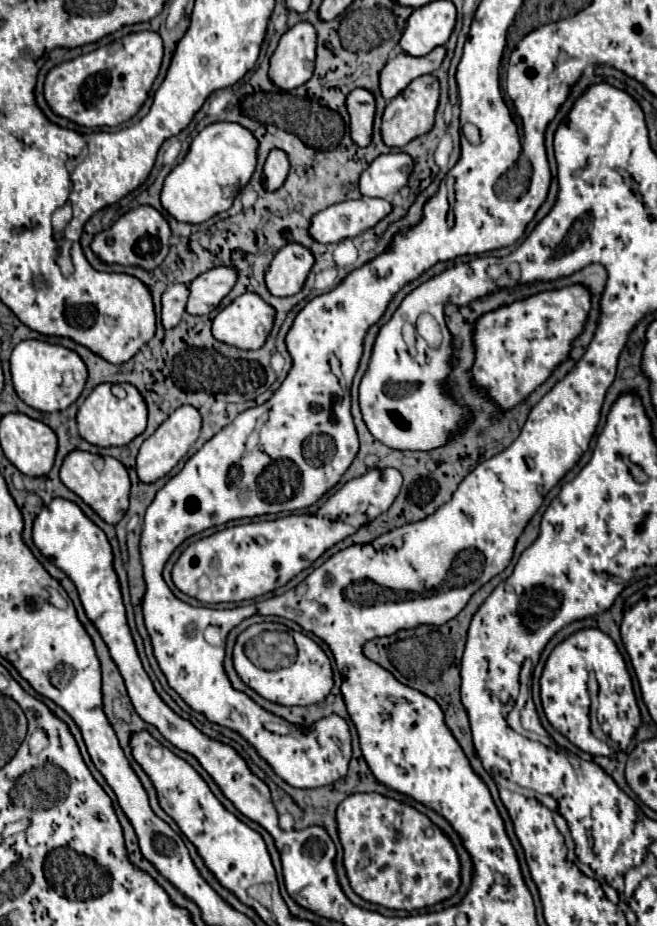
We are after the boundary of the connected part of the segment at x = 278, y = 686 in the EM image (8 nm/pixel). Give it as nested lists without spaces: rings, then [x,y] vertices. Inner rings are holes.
[[[288,629],[288,633],[292,635],[294,639],[294,647],[296,647],[296,659],[292,665],[284,667],[284,669],[276,669],[276,671],[266,671],[266,669],[260,669],[256,665],[252,665],[248,661],[248,657],[244,655],[244,635],[240,635],[240,639],[236,641],[234,645],[234,651],[232,651],[232,663],[234,663],[234,669],[236,673],[240,675],[240,679],[250,687],[254,689],[260,697],[272,701],[272,703],[278,703],[278,705],[286,705],[286,707],[292,707],[292,705],[312,705],[312,703],[318,703],[318,701],[324,701],[324,697],[330,693],[334,681],[332,681],[332,667],[330,667],[330,659],[326,657],[326,653],[318,647],[318,643],[314,643],[308,635],[304,633],[296,633],[292,629]]]

